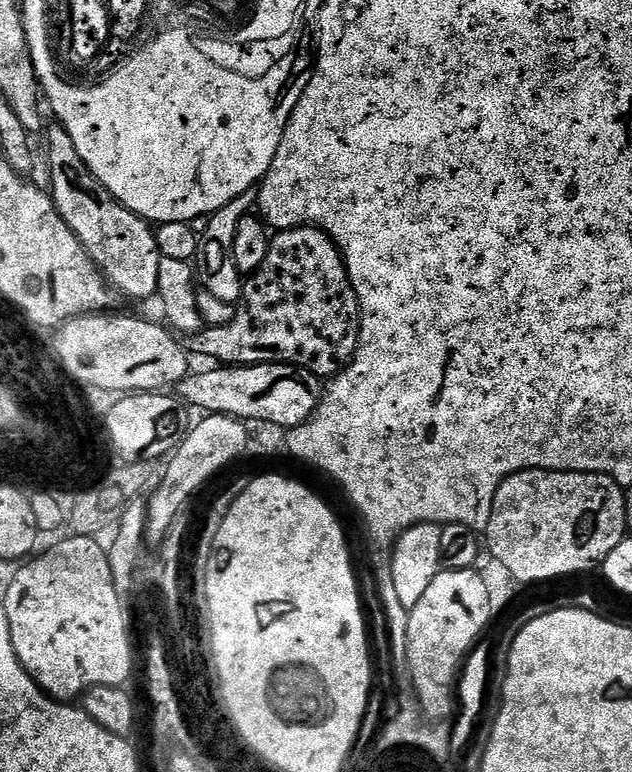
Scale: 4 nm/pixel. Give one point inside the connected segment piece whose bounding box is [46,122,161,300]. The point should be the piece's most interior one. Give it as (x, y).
(123, 245)

